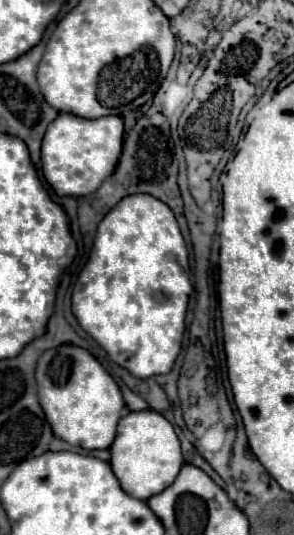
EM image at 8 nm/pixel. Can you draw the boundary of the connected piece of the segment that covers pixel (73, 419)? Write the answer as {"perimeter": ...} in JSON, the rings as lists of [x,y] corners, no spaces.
{"perimeter":[[[78,346],[46,350],[38,360],[36,382],[40,406],[56,438],[84,450],[106,450],[114,442],[124,398],[118,384],[90,352]]]}

